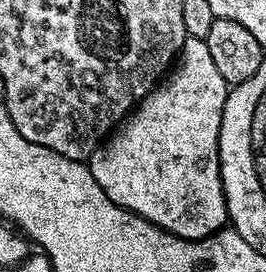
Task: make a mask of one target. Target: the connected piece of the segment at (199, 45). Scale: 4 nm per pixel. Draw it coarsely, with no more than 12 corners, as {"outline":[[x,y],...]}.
{"outline":[[207,41],[91,153],[117,206],[175,236],[228,223],[228,91]]}

